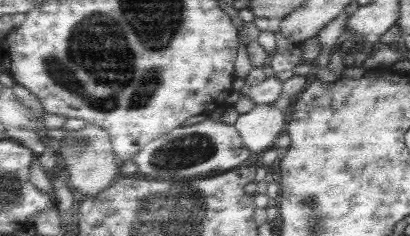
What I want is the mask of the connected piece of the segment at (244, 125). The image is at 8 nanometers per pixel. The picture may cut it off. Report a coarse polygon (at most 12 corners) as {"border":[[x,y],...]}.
{"border":[[258,104],[235,126],[257,153],[275,147],[289,125],[285,110]]}

